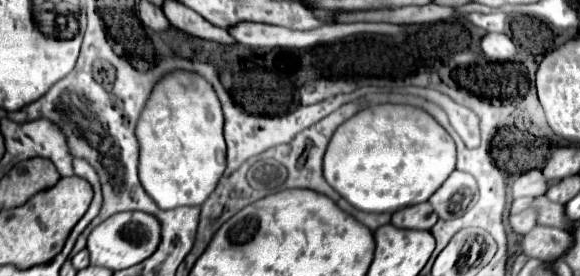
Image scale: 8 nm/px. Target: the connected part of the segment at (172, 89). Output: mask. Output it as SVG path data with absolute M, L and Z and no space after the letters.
M175 69L163 75L145 103L135 129L139 141L139 179L145 191L161 209L175 209L181 205L203 205L213 193L217 181L225 171L225 139L223 139L223 113L215 89L205 77L193 71Z

